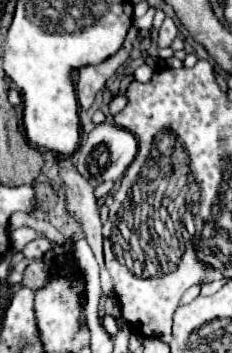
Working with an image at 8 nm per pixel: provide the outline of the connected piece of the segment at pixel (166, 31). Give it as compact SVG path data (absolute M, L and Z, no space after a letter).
M166 17L164 23L162 23L162 27L160 27L160 31L158 31L158 39L156 39L158 49L162 49L162 47L170 47L172 41L176 39L176 35L178 35L178 29L176 29L174 21L172 21L170 17Z

